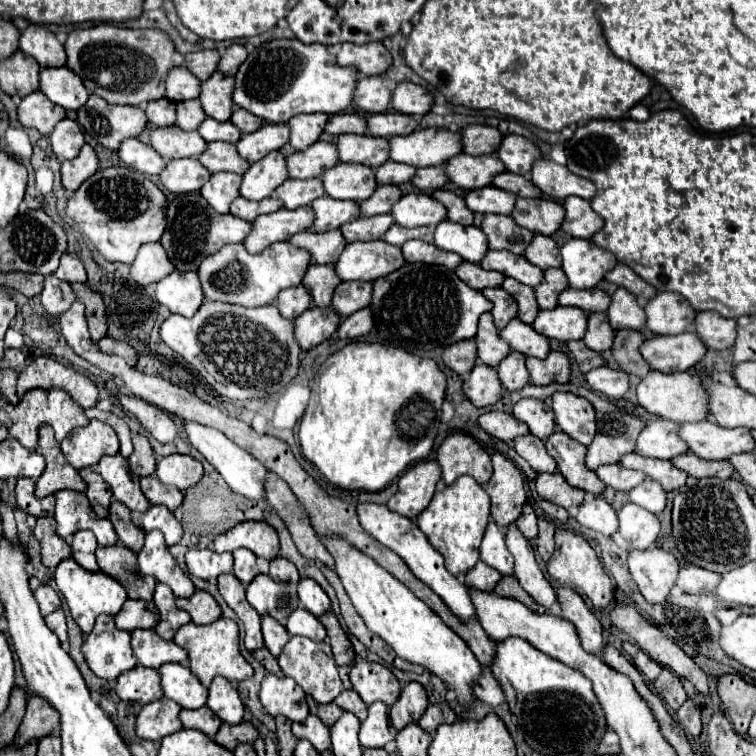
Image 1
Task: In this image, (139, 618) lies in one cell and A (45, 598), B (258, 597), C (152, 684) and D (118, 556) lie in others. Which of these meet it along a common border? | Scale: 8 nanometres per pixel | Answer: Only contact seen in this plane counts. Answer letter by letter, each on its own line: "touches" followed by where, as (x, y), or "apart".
A: apart
B: apart
C: apart
D: touches (139, 599)

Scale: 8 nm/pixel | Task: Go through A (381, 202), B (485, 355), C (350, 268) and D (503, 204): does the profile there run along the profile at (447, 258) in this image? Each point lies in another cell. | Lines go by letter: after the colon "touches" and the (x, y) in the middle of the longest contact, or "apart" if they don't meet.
A: apart
B: apart
C: touches (402, 255)
D: apart

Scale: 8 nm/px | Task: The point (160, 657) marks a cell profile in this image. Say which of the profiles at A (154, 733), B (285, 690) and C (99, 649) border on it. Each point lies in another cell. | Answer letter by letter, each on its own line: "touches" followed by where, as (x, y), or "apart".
A: apart
B: apart
C: touches (131, 649)

